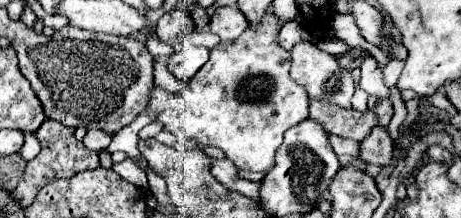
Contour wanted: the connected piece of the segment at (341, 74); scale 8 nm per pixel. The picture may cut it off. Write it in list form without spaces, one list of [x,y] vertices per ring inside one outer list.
[[[300,41],[294,49],[292,49],[292,67],[290,73],[294,75],[292,79],[296,83],[300,83],[306,93],[310,95],[310,99],[320,99],[320,101],[328,101],[332,105],[350,109],[352,107],[352,95],[354,95],[354,79],[346,69],[340,69],[336,63],[336,57],[320,51],[318,47],[314,47],[312,43]]]

